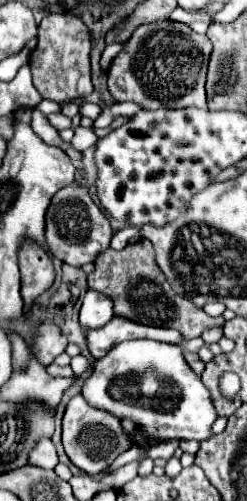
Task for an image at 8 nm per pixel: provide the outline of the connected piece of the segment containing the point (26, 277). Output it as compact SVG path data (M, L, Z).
M23 243L19 251L19 271L21 271L21 297L25 313L31 311L31 305L41 297L55 281L55 271L51 257L41 251L35 243Z

